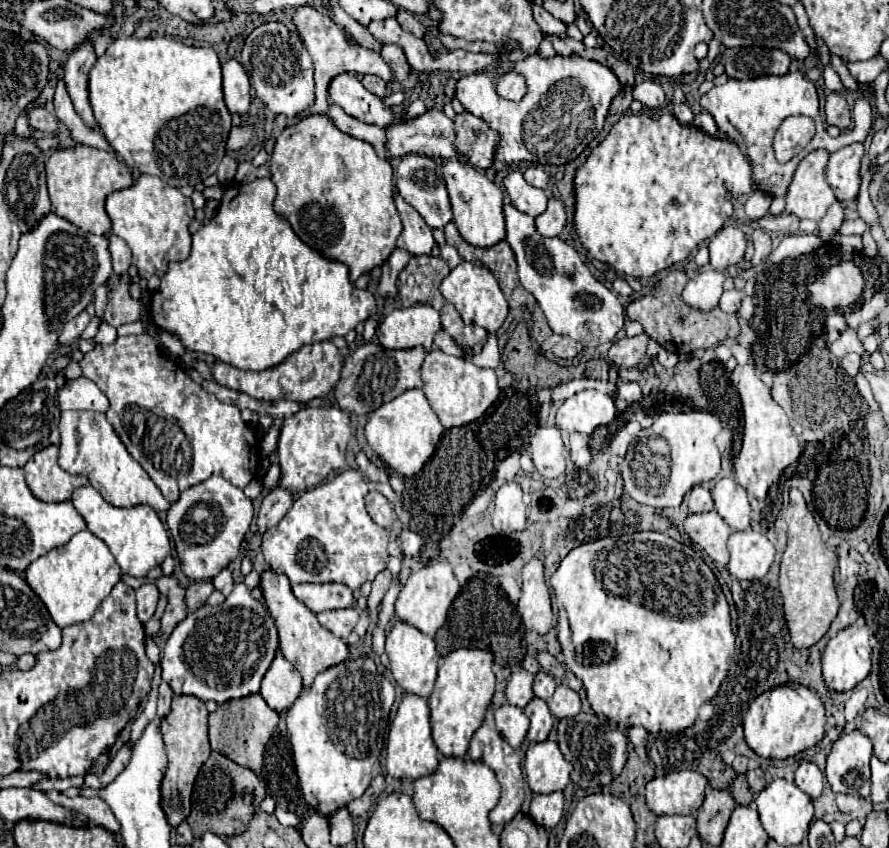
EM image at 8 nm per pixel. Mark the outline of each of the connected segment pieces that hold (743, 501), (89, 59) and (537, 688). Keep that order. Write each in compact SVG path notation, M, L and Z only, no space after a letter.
M723 477L715 483L711 489L715 509L723 517L723 521L733 529L733 531L745 531L749 529L751 521L751 505L747 499L747 493L733 477Z
M85 39L63 63L63 81L69 91L69 97L73 101L75 111L79 117L93 129L97 129L95 117L91 113L91 105L87 99L87 73L95 63L95 51L93 51L93 39Z
M539 671L539 673L535 675L535 683L533 683L533 693L535 693L535 697L539 697L539 699L549 699L549 697L555 693L555 687L557 687L557 683L553 681L553 677L551 677L549 673Z

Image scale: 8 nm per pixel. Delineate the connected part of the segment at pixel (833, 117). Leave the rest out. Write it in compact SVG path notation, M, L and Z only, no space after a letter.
M837 93L827 95L827 99L825 99L825 121L829 125L835 125L841 131L845 131L849 127L849 121L851 121L849 117L851 115L849 115L847 101L841 95L837 95Z

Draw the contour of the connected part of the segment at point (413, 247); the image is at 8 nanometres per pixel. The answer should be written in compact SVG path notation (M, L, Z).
M395 195L395 205L403 221L403 233L397 239L397 247L409 251L413 257L431 255L431 249L435 247L431 227L401 195Z

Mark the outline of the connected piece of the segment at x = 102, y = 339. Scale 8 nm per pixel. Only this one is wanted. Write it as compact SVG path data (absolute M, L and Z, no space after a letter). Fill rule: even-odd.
M101 323L101 325L99 325L99 331L97 331L97 335L95 335L95 343L109 345L109 343L113 343L115 339L117 339L117 331L115 331L111 325Z

